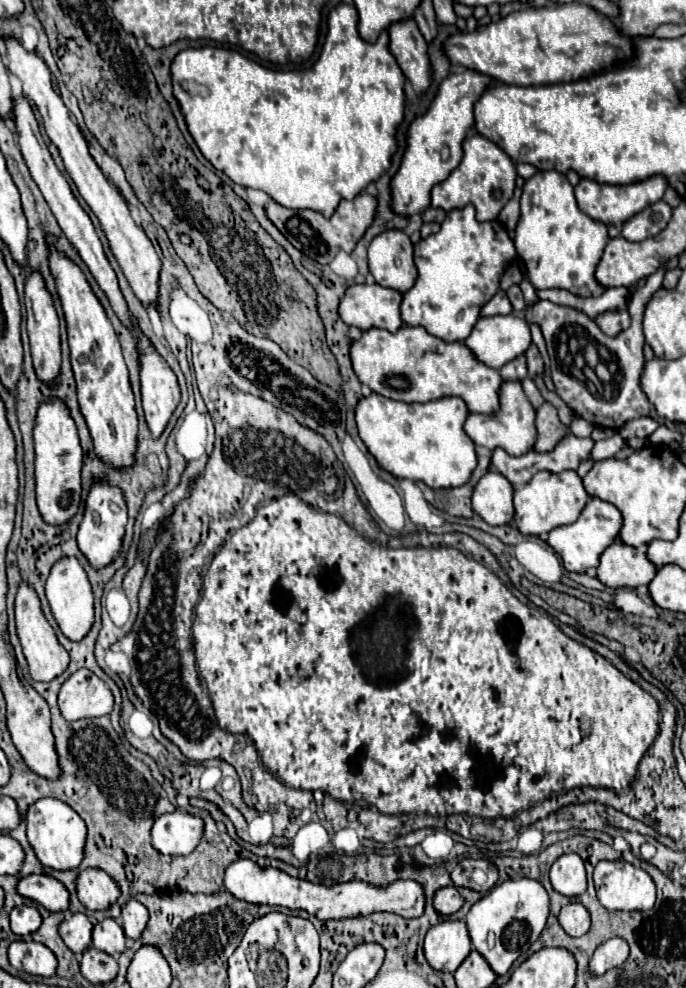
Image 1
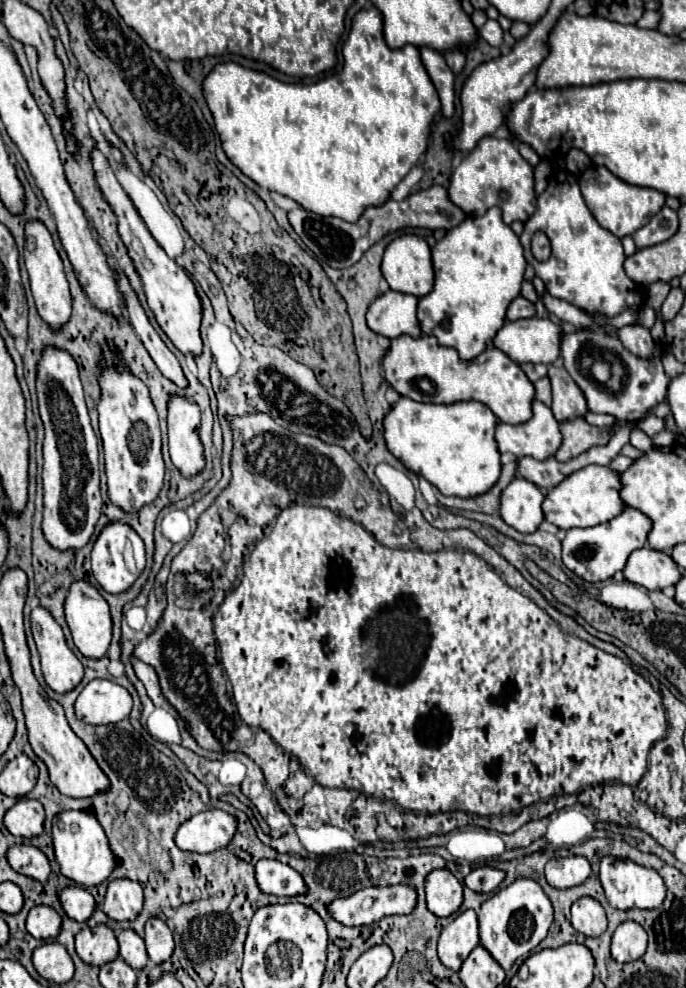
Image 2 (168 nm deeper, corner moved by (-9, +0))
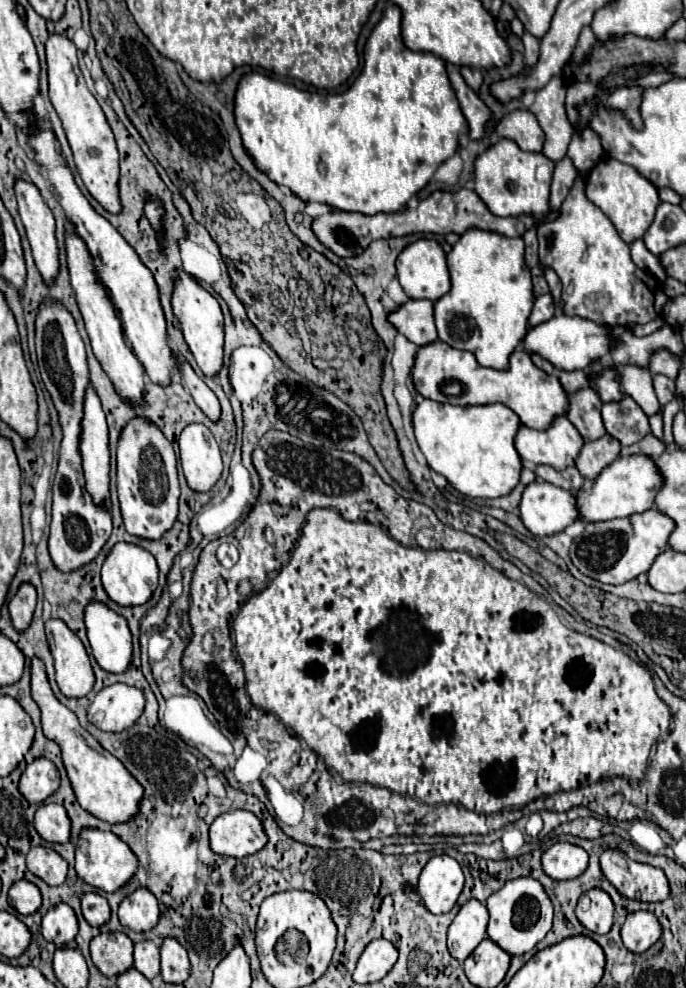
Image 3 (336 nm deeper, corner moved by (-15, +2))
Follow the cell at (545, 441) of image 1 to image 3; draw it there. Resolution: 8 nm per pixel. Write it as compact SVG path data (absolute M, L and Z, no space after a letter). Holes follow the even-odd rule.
M605 434L597 440L589 440L583 444L579 456L575 458L575 466L585 478L593 480L599 474L599 470L603 470L619 456L619 450L621 450L619 440Z

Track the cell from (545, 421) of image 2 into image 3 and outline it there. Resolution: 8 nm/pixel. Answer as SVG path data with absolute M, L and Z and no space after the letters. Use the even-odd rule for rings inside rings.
M555 416L547 430L519 426L515 436L515 450L523 460L533 464L547 464L555 470L573 466L581 446L581 434L565 416Z

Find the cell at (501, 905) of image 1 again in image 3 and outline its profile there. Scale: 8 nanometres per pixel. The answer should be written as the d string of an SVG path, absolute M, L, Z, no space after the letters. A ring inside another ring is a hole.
M517 878L505 882L501 890L489 896L487 908L491 914L487 936L509 956L521 956L533 950L553 926L553 904L535 878Z

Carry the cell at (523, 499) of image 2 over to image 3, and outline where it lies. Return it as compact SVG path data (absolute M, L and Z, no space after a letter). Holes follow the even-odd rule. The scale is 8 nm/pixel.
M535 480L523 490L519 518L525 528L539 538L557 534L579 518L575 510L575 496L563 488L551 486L549 482Z

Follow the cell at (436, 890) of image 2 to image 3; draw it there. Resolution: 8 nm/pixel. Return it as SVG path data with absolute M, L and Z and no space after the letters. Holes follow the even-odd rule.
M433 856L419 876L417 892L433 914L447 914L463 890L465 876L451 856Z

